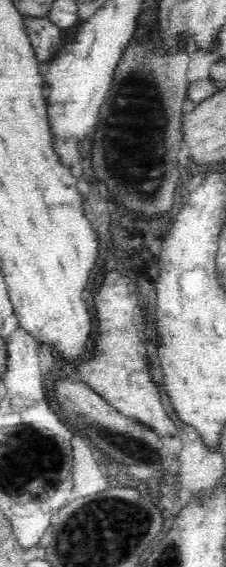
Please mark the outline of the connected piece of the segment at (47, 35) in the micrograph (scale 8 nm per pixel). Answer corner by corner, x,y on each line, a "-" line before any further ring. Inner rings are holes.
24,16
24,26
40,62
49,62
65,44
61,37
62,29
53,24
48,16

